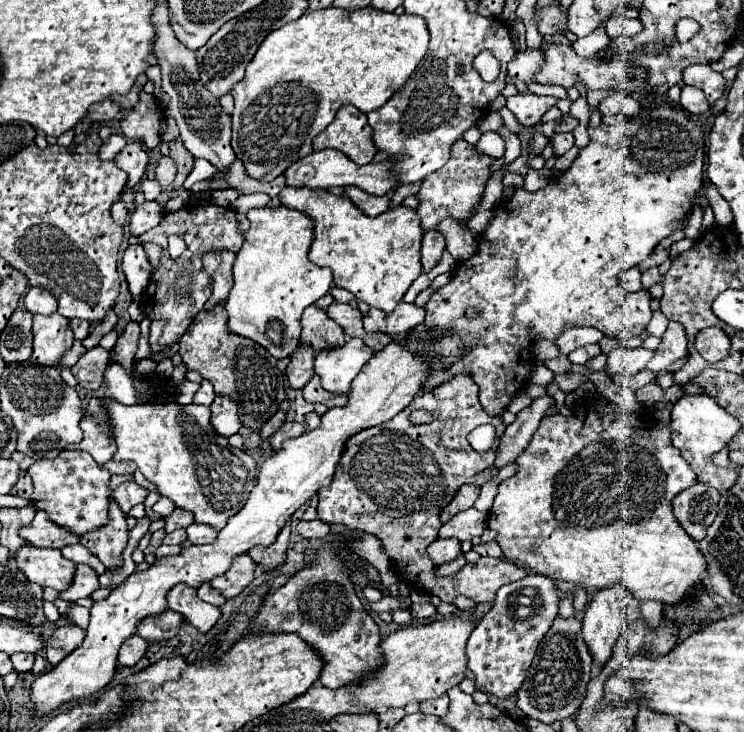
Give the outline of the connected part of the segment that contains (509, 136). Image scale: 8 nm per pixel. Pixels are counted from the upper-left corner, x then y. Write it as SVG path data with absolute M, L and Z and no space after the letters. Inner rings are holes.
M502 124L500 128L498 128L498 134L504 138L504 142L506 142L506 152L504 152L504 164L508 164L508 162L514 162L518 156L520 156L520 140L518 140L518 136L516 134L512 134L508 128L506 128L506 124Z

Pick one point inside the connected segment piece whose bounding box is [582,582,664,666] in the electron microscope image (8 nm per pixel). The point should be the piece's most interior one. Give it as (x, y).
(611, 609)

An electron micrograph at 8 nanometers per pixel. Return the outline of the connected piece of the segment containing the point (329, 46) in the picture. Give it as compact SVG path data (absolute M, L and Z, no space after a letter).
M334 6L318 10L318 12L306 12L296 22L290 22L290 24L274 30L272 34L268 34L266 40L260 44L260 48L258 48L256 56L252 58L252 62L246 66L244 80L238 82L232 88L232 96L234 96L234 104L236 104L234 106L234 126L232 126L232 148L236 152L236 158L242 160L246 174L250 178L266 180L266 182L270 182L276 176L284 174L284 170L288 170L288 166L292 166L292 162L298 162L300 158L314 152L312 150L312 140L334 120L338 108L344 106L344 104L352 104L358 110L362 110L364 114L384 106L392 98L392 94L398 92L404 86L404 82L416 70L418 62L424 58L424 54L428 50L428 40L430 40L430 34L428 34L428 28L426 28L426 24L420 16L410 16L410 14L396 16L392 12L382 12L382 10L372 10L372 8L362 8L362 10L356 10L356 12L350 12L350 10L342 10L342 8L334 8Z

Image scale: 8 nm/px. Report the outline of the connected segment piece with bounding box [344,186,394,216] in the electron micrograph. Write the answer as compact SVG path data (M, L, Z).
M356 186L344 188L344 198L350 198L350 202L354 202L354 206L358 206L366 216L378 216L386 212L392 194L394 192L388 192L386 196L372 196L372 194L366 194L364 190L358 190Z

